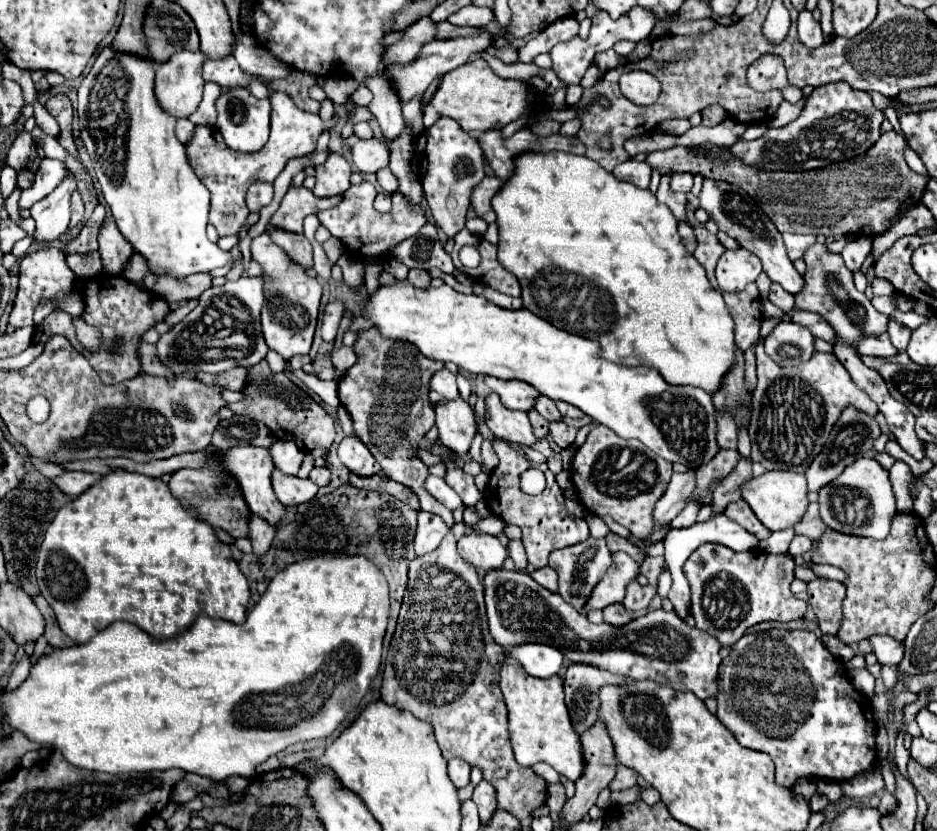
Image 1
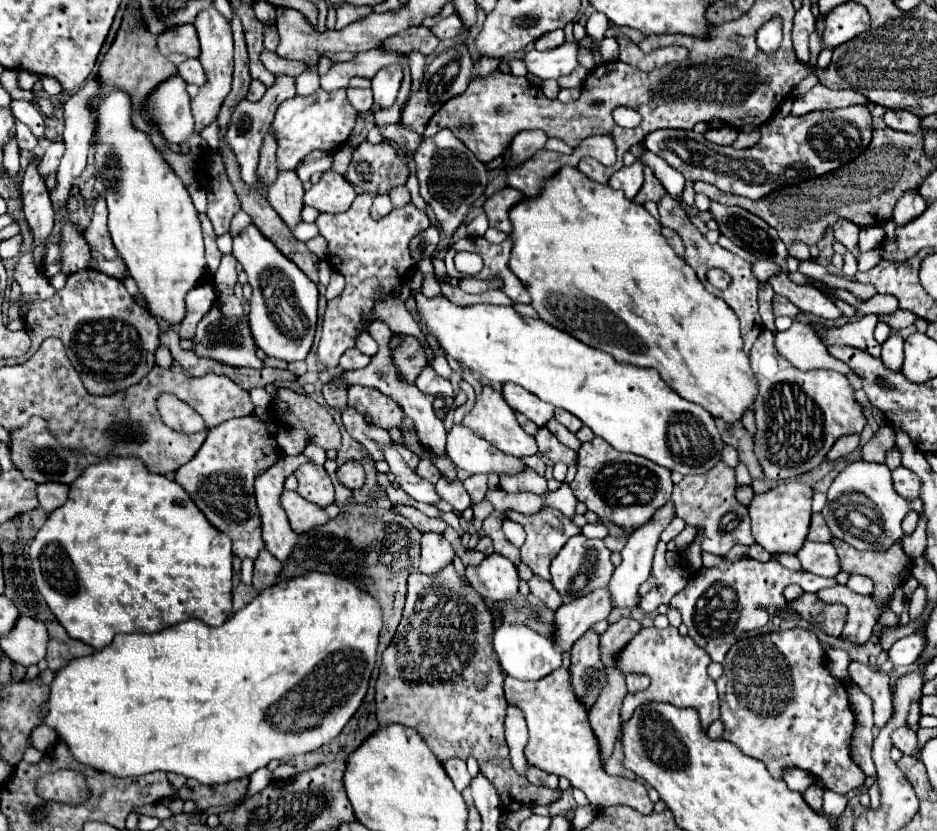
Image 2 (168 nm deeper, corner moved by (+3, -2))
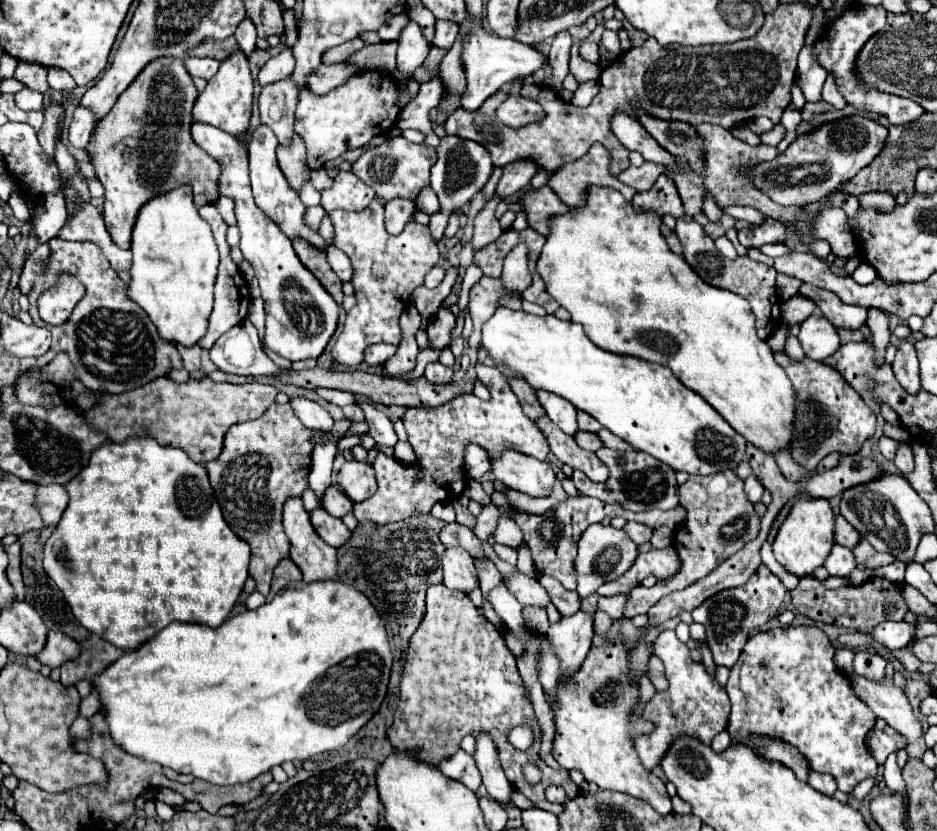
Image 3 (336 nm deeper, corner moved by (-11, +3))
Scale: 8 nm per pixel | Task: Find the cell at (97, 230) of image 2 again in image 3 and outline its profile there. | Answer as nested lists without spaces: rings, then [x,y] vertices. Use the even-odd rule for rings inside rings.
[[[153,60],[119,96],[113,110],[97,124],[85,148],[97,180],[105,188],[103,218],[107,232],[123,250],[131,246],[135,216],[151,196],[167,194],[183,184],[191,184],[197,208],[213,204],[219,198],[219,164],[191,140],[191,108],[197,94],[199,92],[181,60]],[[127,148],[131,150],[131,156],[129,160],[123,160]]]

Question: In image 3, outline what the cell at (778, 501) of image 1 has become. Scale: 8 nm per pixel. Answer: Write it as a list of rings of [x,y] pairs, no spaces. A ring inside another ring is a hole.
[[[799,498],[793,504],[787,520],[779,528],[779,534],[773,542],[775,558],[787,572],[795,574],[797,578],[813,576],[813,572],[825,564],[827,552],[831,552],[831,548],[835,544],[833,532],[835,532],[835,516],[833,516],[829,502]]]

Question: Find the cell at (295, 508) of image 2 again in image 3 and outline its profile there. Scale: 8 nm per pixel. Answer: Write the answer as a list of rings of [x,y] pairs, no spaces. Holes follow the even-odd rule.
[[[315,508],[311,512],[311,524],[315,528],[315,532],[333,548],[341,548],[343,544],[347,544],[351,532],[347,530],[347,526],[339,520],[339,518],[333,518],[325,512],[325,508]]]

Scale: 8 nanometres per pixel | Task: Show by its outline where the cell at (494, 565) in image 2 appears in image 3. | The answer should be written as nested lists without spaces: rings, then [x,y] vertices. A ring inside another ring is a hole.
[[[519,572],[517,576],[505,580],[505,584],[509,586],[509,590],[515,594],[515,598],[517,598],[521,604],[547,608],[549,596],[547,596],[545,588],[543,588],[537,580],[533,580],[533,578],[529,578],[529,576],[525,576],[525,574]]]

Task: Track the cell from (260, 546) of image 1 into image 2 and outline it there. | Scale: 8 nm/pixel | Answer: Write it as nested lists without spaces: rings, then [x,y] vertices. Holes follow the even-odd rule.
[[[261,549],[261,553],[255,559],[255,573],[253,573],[255,589],[261,593],[269,585],[273,585],[279,571],[281,571],[281,561],[277,561],[277,557],[273,557],[267,549]]]

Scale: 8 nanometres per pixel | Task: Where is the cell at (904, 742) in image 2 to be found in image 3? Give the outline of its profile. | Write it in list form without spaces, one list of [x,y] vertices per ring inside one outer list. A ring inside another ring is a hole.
[[[891,662],[887,664],[885,680],[875,682],[855,672],[847,674],[851,688],[857,692],[859,700],[863,700],[869,708],[873,708],[877,718],[883,718],[891,728],[903,734],[909,742],[915,742],[921,736],[921,724],[905,696],[905,692],[895,686],[893,681],[894,667]]]

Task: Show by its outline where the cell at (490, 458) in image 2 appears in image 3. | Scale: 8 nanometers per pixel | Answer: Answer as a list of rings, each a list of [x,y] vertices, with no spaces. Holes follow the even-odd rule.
[[[507,450],[499,460],[491,460],[491,474],[507,488],[533,498],[549,496],[557,480],[549,462],[539,462],[515,450]]]

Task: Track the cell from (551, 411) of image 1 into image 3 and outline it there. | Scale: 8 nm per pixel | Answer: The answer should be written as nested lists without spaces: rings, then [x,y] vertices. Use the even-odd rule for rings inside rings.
[[[579,430],[579,432],[575,434],[575,440],[577,440],[577,444],[579,444],[581,448],[585,448],[585,450],[589,450],[589,452],[597,452],[597,450],[603,446],[603,442],[599,440],[599,436],[593,434],[593,432],[583,432],[583,430]]]

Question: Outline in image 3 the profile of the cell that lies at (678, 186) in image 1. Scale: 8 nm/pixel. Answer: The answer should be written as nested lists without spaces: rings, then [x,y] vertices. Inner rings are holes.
[[[615,112],[613,120],[611,120],[611,132],[619,138],[619,142],[627,148],[627,150],[637,150],[643,154],[645,160],[649,162],[657,162],[663,166],[671,166],[677,168],[675,158],[665,152],[651,136],[649,132],[639,124],[639,120],[635,120],[631,114],[627,112]]]

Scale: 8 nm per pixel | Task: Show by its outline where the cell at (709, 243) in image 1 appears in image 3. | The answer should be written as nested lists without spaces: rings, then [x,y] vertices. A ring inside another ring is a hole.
[[[683,216],[677,220],[675,234],[681,240],[685,262],[701,276],[703,282],[707,282],[715,288],[723,288],[723,290],[729,290],[733,294],[739,294],[749,302],[751,312],[755,314],[755,320],[757,320],[755,322],[757,336],[761,340],[767,340],[771,336],[771,332],[777,330],[777,326],[781,324],[781,300],[779,300],[777,290],[775,290],[775,276],[777,276],[775,268],[761,264],[761,262],[755,262],[749,256],[739,258],[739,260],[727,260],[715,248],[715,242],[703,232],[703,228],[691,216]]]

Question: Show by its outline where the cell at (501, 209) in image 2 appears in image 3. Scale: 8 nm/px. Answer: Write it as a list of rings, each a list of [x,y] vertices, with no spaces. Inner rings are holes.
[[[543,186],[541,190],[529,190],[521,200],[523,212],[527,214],[529,226],[539,234],[549,234],[549,220],[559,214],[567,214],[569,206],[559,200],[559,196],[549,188]]]

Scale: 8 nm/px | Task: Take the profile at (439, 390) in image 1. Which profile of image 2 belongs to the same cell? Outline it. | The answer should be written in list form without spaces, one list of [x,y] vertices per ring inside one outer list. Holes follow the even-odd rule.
[[[427,365],[421,375],[417,377],[415,385],[421,389],[421,393],[425,395],[447,395],[447,397],[453,397],[453,387],[451,387],[451,381],[437,375],[435,369],[431,365]]]

